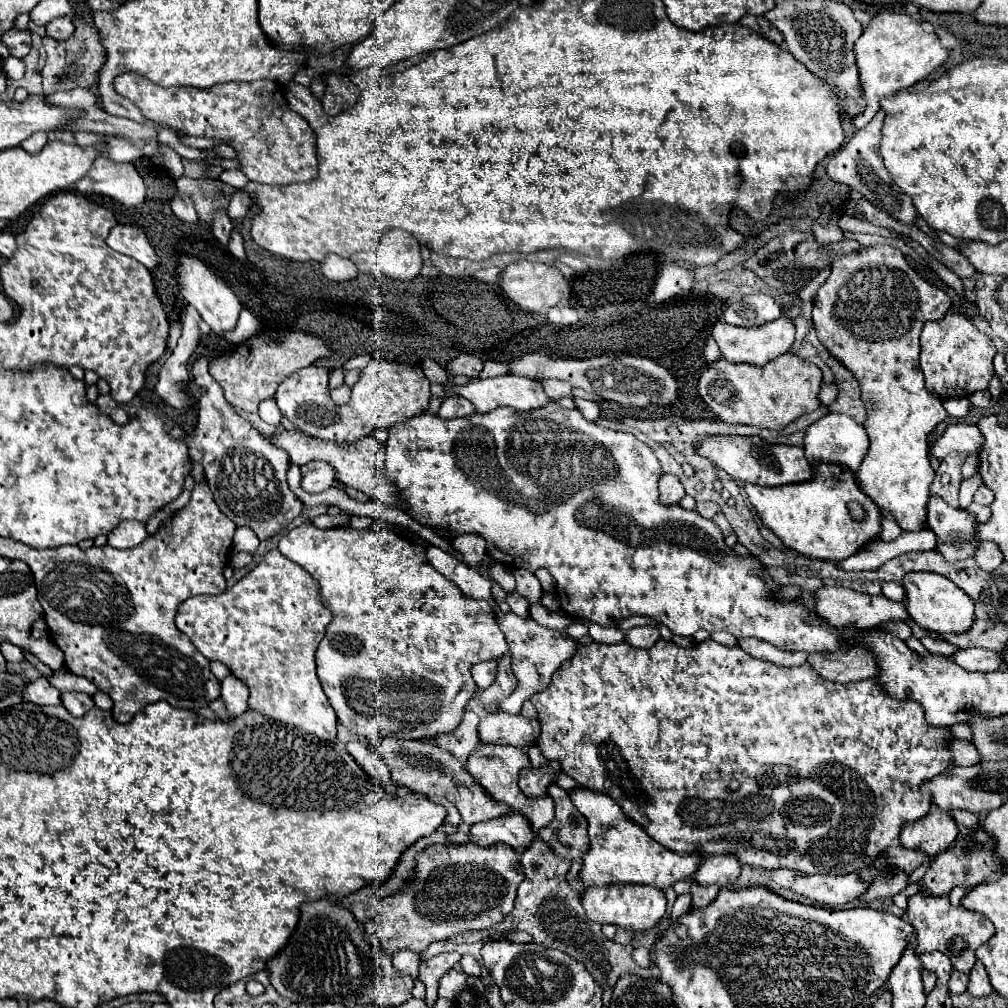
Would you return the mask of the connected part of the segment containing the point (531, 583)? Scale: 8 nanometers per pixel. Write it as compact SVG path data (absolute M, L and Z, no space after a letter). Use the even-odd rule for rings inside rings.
M515 570L515 580L517 580L517 592L521 596L525 596L529 602L539 602L539 596L543 596L541 584L535 578L535 574L527 572L527 570Z

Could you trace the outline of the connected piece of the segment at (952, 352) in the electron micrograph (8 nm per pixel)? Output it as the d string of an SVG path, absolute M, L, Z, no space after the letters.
M945 314L945 318L937 322L925 322L925 328L921 332L921 352L919 352L919 364L921 372L925 376L925 386L931 394L939 394L941 398L953 398L953 396L969 396L977 390L985 390L989 386L989 380L993 376L993 356L995 356L995 344L989 336L981 334L973 322L961 314Z

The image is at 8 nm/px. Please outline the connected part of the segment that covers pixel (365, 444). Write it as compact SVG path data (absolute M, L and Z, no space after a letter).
M291 428L291 430L281 430L279 434L273 434L273 436L267 436L265 438L269 442L273 442L275 446L283 448L287 454L289 454L289 460L293 464L307 464L311 460L323 460L327 464L331 464L335 468L335 476L339 482L347 484L349 488L355 488L355 490L361 490L369 496L373 496L375 500L379 502L385 502L385 504L395 504L397 498L395 498L395 488L391 484L387 484L387 480L383 480L379 476L379 464L383 460L383 444L379 440L375 440L373 436L367 436L363 440L357 440L357 442L351 442L351 444L339 444L339 442L331 442L331 440L319 440L319 438L311 438L303 432L299 432L297 428Z

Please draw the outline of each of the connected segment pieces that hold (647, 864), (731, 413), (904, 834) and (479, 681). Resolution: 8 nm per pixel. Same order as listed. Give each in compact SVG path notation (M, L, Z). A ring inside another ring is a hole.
M575 788L569 792L569 796L589 824L589 850L583 854L583 868L579 874L585 888L609 884L649 884L665 890L675 882L689 878L697 870L701 862L697 856L679 856L651 840L651 836L647 836L639 824L629 820L619 804L615 804L615 800L603 792Z
M785 352L765 366L731 364L721 358L719 362L703 368L699 378L699 394L719 420L727 424L747 424L767 430L781 430L799 416L821 408L819 388L819 366L801 360L791 352Z
M941 808L931 810L925 818L917 822L907 822L901 830L901 844L911 850L921 850L929 856L937 856L939 852L953 846L959 836L957 824L953 816Z
M487 660L487 662L475 664L471 668L473 680L475 680L475 684L477 684L479 690L485 690L487 686L491 686L495 682L495 670L497 670L497 662L495 660Z

